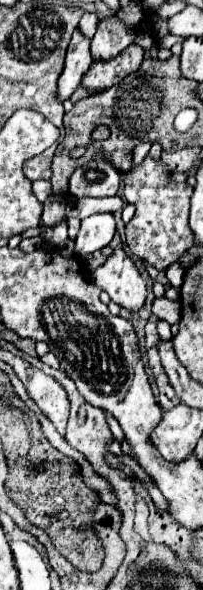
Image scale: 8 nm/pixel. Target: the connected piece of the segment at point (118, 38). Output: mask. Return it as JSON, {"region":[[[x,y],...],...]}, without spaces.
{"region":[[[119,17],[101,19],[97,25],[97,33],[91,41],[91,57],[95,61],[109,61],[125,47],[129,47],[135,39],[135,31],[131,31]]]}

